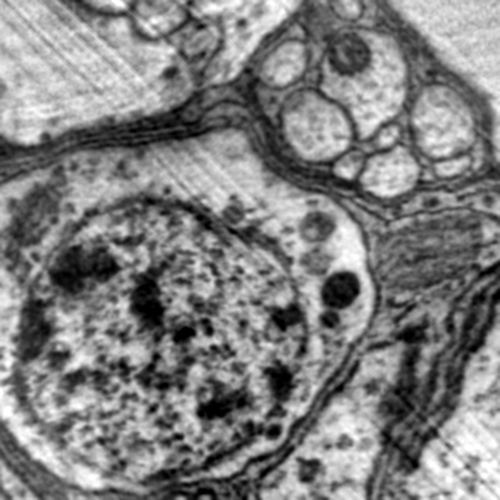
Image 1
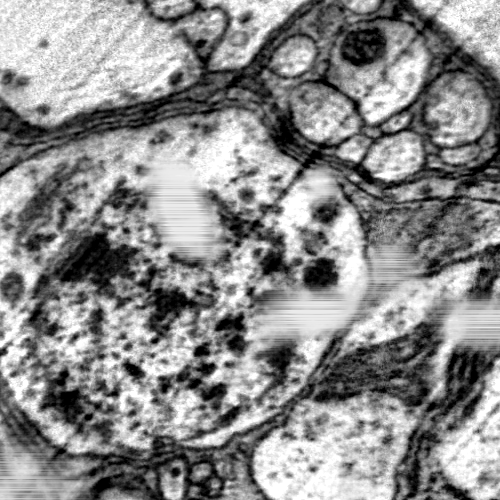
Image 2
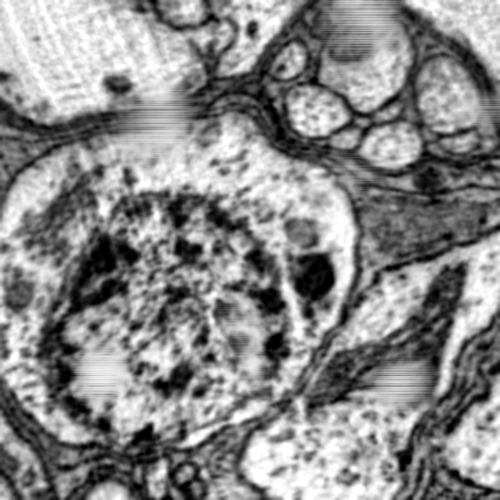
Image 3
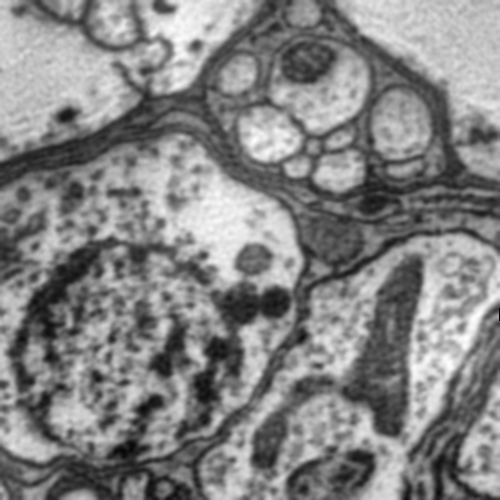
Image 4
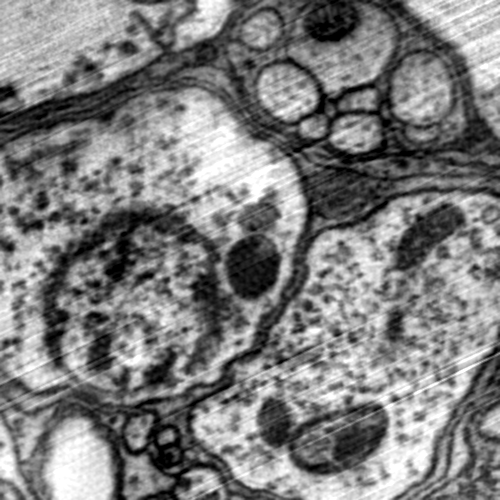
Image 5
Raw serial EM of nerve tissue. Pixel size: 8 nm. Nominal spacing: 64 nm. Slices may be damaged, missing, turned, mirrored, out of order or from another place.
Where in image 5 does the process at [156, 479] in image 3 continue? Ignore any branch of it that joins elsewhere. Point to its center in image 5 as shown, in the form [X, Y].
[139, 429]

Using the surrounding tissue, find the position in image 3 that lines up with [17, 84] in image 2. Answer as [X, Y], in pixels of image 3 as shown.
[12, 83]

